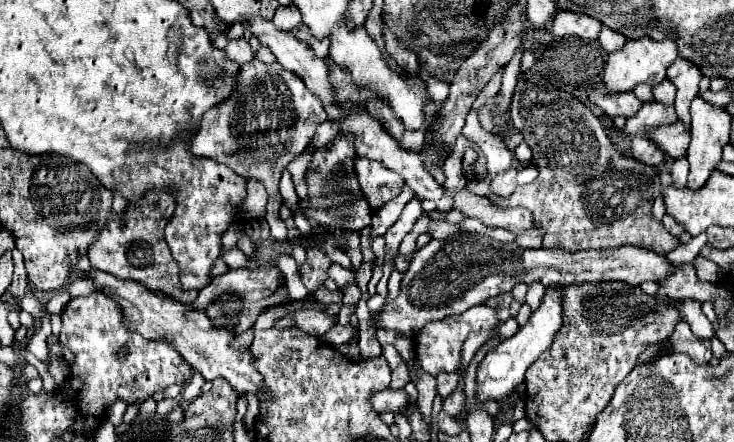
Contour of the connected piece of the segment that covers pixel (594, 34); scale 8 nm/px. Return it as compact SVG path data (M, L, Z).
M558 9L546 29L548 29L548 33L552 33L556 37L576 35L584 41L594 41L594 39L598 39L600 27L602 25L598 21L594 21L594 17L586 17L584 13L566 13L564 9Z

